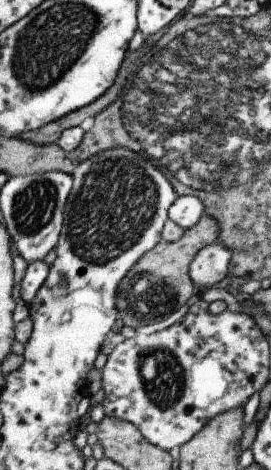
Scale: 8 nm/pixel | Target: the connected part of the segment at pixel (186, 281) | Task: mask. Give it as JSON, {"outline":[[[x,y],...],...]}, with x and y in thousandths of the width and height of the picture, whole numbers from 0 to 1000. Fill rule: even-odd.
{"outline":[[[756,453],[712,483],[683,489],[668,509],[642,515],[594,509],[557,534],[528,540],[454,589],[432,617],[424,645],[458,691],[506,698],[587,687],[587,696],[620,698],[661,687],[683,668],[690,640],[712,628],[716,602],[694,583],[701,560],[753,526],[808,513],[808,504],[808,472]]]}

